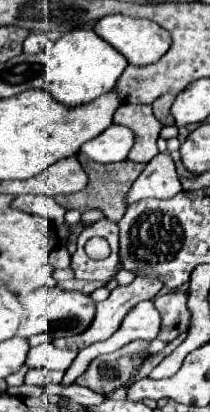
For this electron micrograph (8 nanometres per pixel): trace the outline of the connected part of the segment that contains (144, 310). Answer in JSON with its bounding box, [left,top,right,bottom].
[63,302,161,384]

